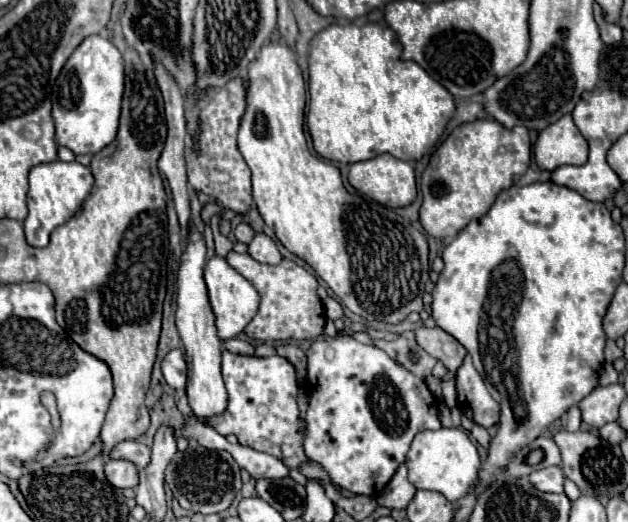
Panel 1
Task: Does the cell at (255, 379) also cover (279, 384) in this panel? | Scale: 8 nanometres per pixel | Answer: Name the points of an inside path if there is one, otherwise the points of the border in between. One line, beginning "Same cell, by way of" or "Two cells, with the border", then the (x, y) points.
Same cell, by way of (267, 386)

